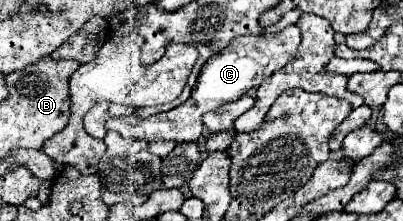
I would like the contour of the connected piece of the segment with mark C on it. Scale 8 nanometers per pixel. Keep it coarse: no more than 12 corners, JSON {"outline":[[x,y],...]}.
{"outline":[[300,29],[237,37],[212,55],[186,103],[106,129],[152,141],[196,141],[202,117],[296,57]]}

